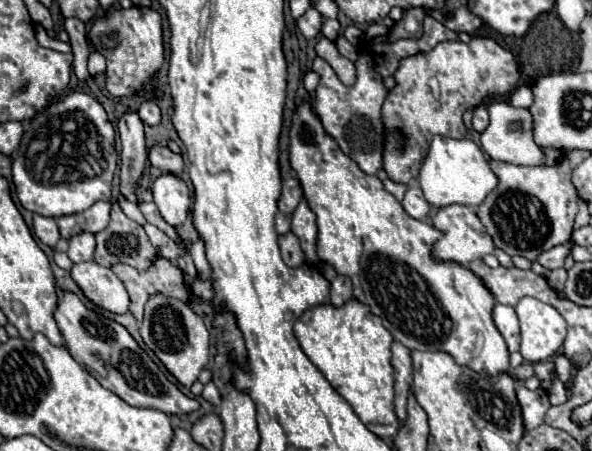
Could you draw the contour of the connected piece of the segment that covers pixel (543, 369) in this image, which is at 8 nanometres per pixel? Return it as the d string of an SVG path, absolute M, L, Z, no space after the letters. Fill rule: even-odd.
M551 361L535 363L533 369L535 369L535 375L543 381L543 389L549 389L549 377L551 377L551 371L553 371L553 363Z

